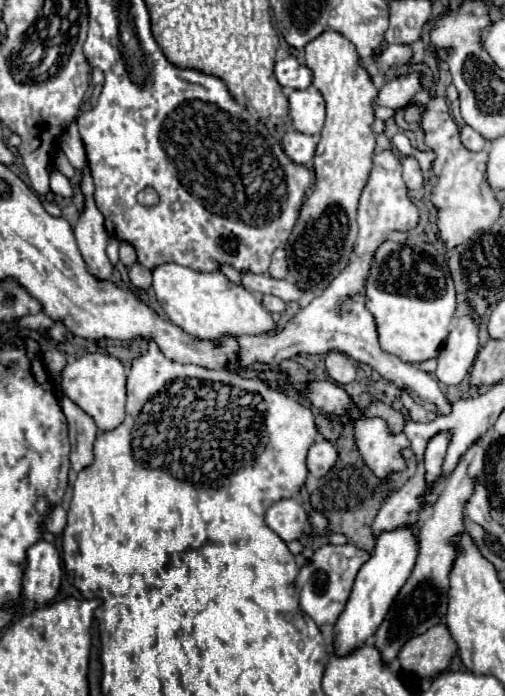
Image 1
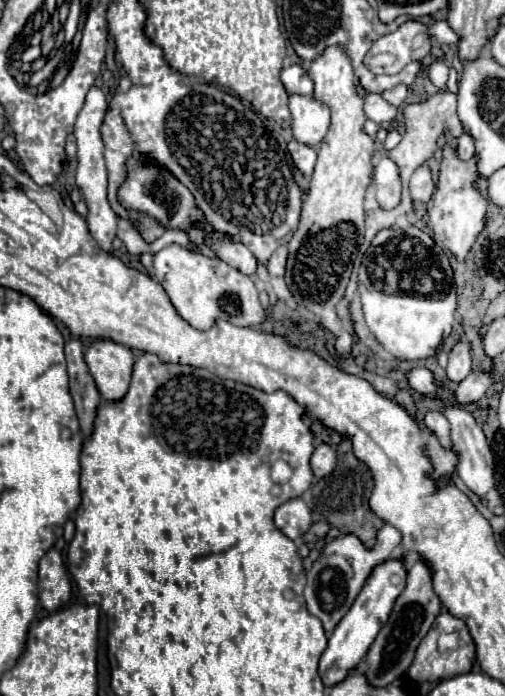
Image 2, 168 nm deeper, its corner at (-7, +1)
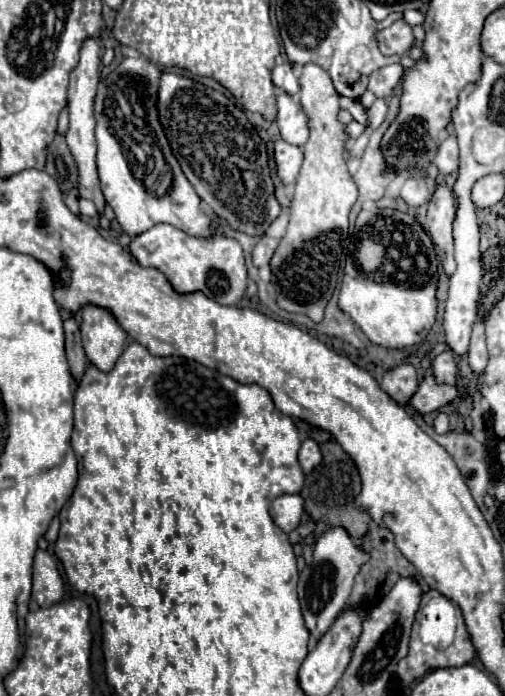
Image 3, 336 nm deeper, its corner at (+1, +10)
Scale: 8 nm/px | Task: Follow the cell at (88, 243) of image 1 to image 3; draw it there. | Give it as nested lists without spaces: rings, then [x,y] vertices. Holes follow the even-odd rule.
[[[87,39],[81,49],[81,59],[77,69],[71,73],[69,81],[69,129],[67,129],[67,145],[73,153],[73,159],[77,163],[79,171],[79,197],[85,197],[95,203],[97,211],[103,213],[105,209],[105,199],[99,187],[99,175],[97,175],[97,145],[95,145],[95,113],[93,113],[93,103],[95,103],[95,93],[99,85],[99,45],[101,39]]]

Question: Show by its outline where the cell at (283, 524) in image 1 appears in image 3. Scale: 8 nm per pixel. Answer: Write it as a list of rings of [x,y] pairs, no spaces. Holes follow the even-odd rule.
[[[279,495],[271,501],[269,513],[277,527],[281,527],[285,533],[293,531],[303,515],[303,499],[301,495]]]

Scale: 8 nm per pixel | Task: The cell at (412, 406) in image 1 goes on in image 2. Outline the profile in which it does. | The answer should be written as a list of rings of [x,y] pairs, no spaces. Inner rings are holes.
[[[427,412],[423,422],[425,422],[425,426],[439,438],[439,442],[441,442],[445,448],[451,446],[451,436],[449,436],[451,426],[449,426],[447,418],[445,418],[441,412]]]

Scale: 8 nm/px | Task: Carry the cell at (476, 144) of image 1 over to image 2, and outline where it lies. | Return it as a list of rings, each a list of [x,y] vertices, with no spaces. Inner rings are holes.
[[[461,134],[461,136],[459,136],[459,142],[457,142],[457,154],[459,154],[461,160],[469,160],[469,158],[473,158],[473,154],[475,154],[475,146],[473,146],[469,134]]]

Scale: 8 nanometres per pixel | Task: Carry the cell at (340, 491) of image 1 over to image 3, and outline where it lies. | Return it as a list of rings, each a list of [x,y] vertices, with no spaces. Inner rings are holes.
[[[331,439],[327,443],[321,445],[321,453],[323,453],[323,461],[319,465],[319,469],[315,467],[307,477],[305,477],[305,485],[301,489],[301,497],[305,499],[305,511],[315,519],[323,519],[325,523],[329,523],[331,527],[345,527],[347,533],[353,539],[361,539],[365,537],[365,533],[369,531],[369,523],[371,517],[367,513],[361,513],[355,507],[355,497],[361,491],[361,479],[357,473],[357,467],[353,463],[353,459],[341,449],[341,445]]]

